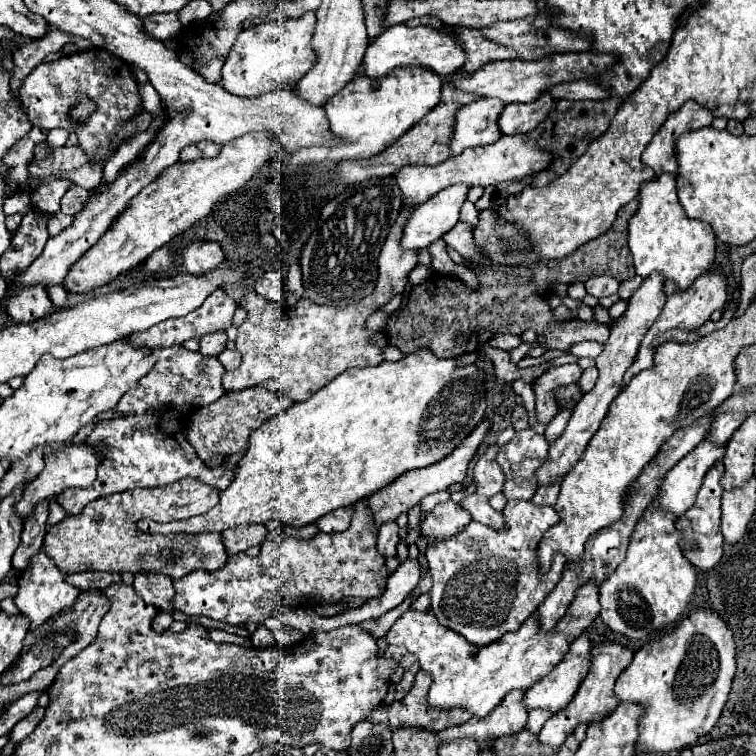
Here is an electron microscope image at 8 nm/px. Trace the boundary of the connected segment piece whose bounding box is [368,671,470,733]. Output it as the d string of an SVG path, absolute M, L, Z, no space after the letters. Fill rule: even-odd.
M418 671L414 687L402 701L394 701L390 705L380 705L374 713L370 713L370 723L390 725L390 729L398 727L414 727L432 733L440 733L442 729L464 725L470 717L466 713L438 713L426 705L426 689L430 687L430 675Z

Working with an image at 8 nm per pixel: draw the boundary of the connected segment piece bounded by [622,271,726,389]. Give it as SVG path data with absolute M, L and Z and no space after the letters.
M710 271L710 273L704 273L702 277L698 277L698 281L694 281L694 285L690 285L690 289L686 291L680 291L680 289L674 289L674 285L666 283L666 303L662 307L662 313L658 315L658 319L654 321L654 325L648 329L646 337L642 339L642 345L640 345L640 351L636 355L636 361L632 363L632 367L626 371L624 375L624 381L622 381L622 389L630 383L630 379L638 373L638 371L644 371L644 369L650 369L652 367L652 359L654 359L654 353L656 349L652 347L652 341L656 339L656 335L664 333L664 331L670 331L670 329L684 329L684 331L696 331L698 327L702 327L710 315L716 311L716 309L722 309L724 303L726 303L726 281L722 277L722 273L718 271Z

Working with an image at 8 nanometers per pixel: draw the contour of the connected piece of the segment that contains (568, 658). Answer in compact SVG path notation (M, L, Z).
M584 633L570 645L570 651L564 655L564 659L546 677L542 677L524 693L522 699L524 707L528 711L532 709L546 709L552 713L562 711L576 695L582 679L588 673L588 665L590 639Z

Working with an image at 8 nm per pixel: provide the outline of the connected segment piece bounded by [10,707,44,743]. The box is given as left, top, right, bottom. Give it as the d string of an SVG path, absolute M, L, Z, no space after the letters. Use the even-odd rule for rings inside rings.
M36 707L32 713L28 713L24 719L20 719L20 721L14 725L14 729L10 731L10 741L12 741L12 743L22 741L22 737L26 737L26 735L30 735L30 733L34 731L34 727L40 723L42 717L44 717L44 709L42 709L42 707Z

